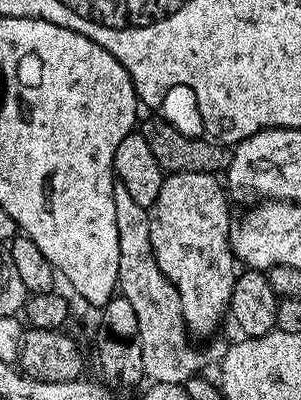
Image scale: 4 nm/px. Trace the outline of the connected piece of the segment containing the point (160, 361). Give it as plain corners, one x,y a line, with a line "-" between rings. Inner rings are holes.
114,183
115,230
119,230
119,274
117,287
120,295
131,302
139,321
139,346
143,346
143,370
154,384
171,382
184,384
202,371
205,352
192,344
191,333
185,326
183,306
179,302
179,290
159,270
151,246
149,214
147,209
134,202
127,194
127,186

